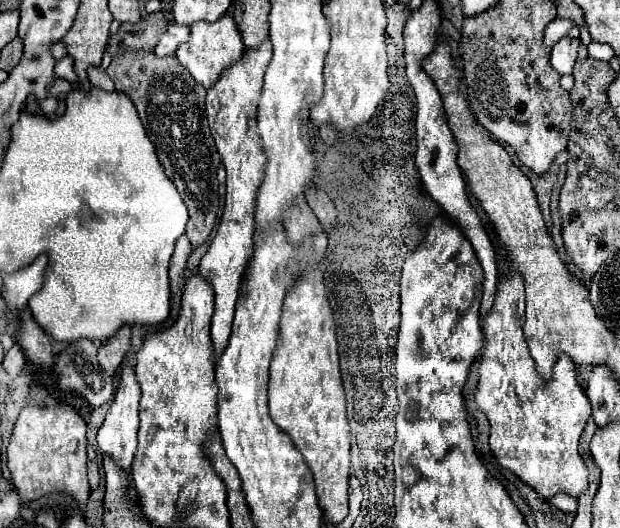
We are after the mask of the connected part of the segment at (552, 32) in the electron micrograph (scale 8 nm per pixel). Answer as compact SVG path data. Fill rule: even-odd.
M553 19L553 23L549 23L547 27L545 27L545 33L543 33L543 45L545 45L545 49L547 49L547 53L551 51L551 47L561 39L561 37L565 37L567 33L569 33L569 29L573 27L573 21L569 21L569 19Z

